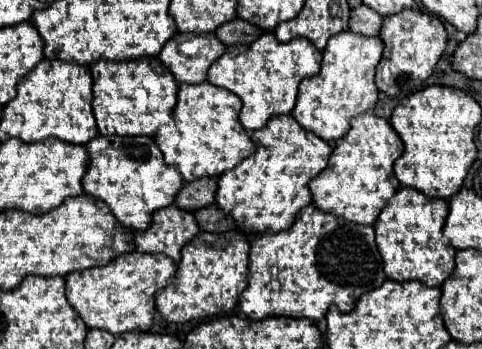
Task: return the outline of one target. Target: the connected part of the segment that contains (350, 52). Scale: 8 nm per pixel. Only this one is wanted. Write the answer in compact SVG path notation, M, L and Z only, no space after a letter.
M339 32L331 36L323 50L321 70L299 84L297 104L291 116L301 124L303 130L313 132L323 140L339 140L349 130L349 120L373 110L377 104L375 66L381 60L383 42L379 36L361 36L355 32Z

